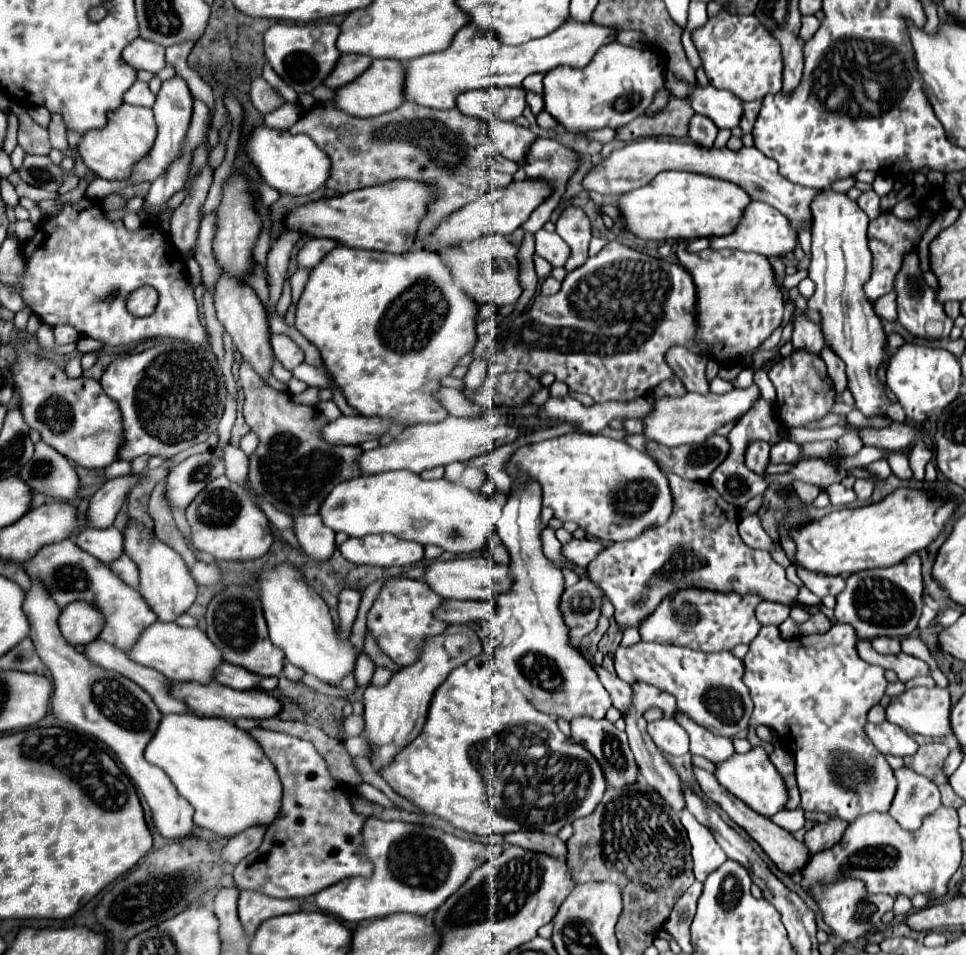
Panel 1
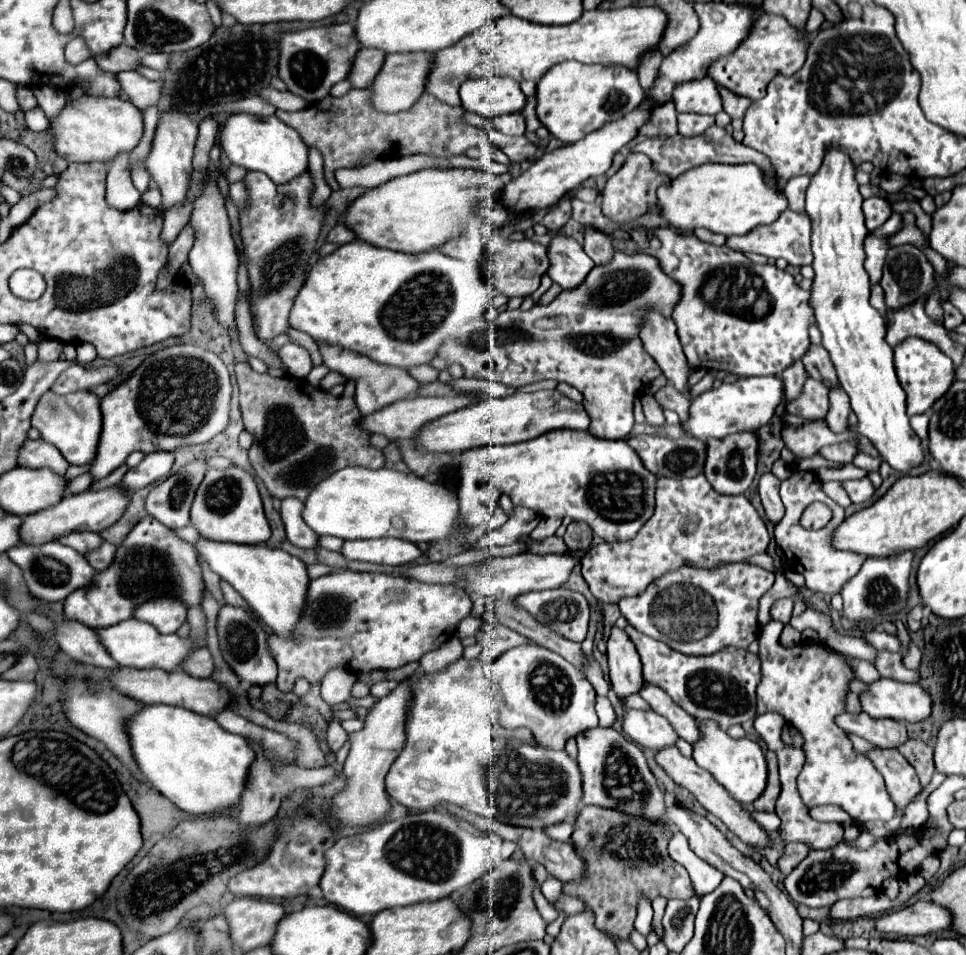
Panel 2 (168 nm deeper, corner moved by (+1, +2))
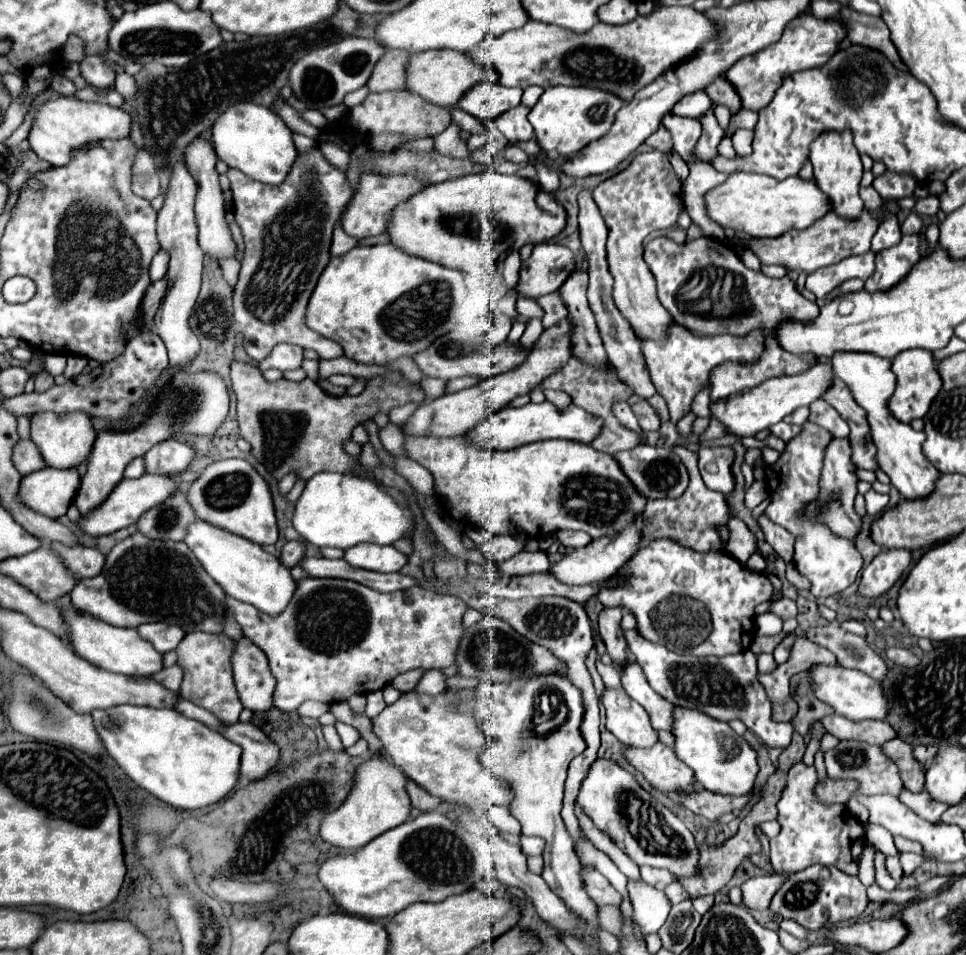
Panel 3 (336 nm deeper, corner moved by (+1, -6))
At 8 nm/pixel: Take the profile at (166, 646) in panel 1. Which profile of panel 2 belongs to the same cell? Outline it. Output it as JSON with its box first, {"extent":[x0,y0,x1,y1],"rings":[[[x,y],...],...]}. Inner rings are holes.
{"extent":[96,620,194,670],"rings":[[[124,620],[116,626],[108,628],[96,628],[96,636],[100,636],[102,646],[108,650],[108,654],[118,662],[118,666],[136,666],[136,668],[162,668],[162,670],[176,670],[180,668],[182,658],[194,650],[194,642],[188,638],[178,638],[176,634],[160,634],[152,624],[144,624],[140,620]]]}

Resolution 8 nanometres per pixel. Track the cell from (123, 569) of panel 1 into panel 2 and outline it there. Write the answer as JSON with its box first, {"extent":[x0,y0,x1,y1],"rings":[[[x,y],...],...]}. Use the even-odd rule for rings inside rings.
{"extent":[84,542,116,572],"rings":[[[102,542],[96,550],[84,554],[84,556],[86,556],[88,564],[90,564],[94,570],[100,572],[100,570],[108,568],[108,564],[110,564],[112,558],[114,558],[114,552],[116,552],[116,546],[114,546],[114,544],[110,544],[110,542]]]}

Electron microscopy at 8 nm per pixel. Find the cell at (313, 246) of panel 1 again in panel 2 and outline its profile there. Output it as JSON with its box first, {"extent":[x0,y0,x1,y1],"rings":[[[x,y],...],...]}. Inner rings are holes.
{"extent":[328,224,356,244],"rings":[[[336,224],[332,230],[330,230],[330,234],[328,234],[328,240],[332,240],[332,242],[336,242],[336,244],[346,244],[346,242],[352,242],[356,238],[356,234],[348,228],[348,226],[344,226],[344,224]]]}

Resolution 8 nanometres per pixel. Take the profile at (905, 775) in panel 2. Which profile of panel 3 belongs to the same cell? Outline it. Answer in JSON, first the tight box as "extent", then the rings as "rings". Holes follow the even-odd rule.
{"extent":[824,740,904,796],"rings":[[[842,740],[834,750],[824,752],[826,758],[826,770],[832,778],[854,778],[860,782],[862,794],[892,794],[898,796],[904,790],[904,784],[900,780],[900,770],[888,756],[884,756],[880,746],[870,746],[856,740]]]}

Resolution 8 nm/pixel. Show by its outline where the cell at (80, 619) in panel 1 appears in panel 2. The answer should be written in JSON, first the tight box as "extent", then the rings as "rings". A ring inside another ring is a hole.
{"extent":[64,516,204,628],"rings":[[[144,516],[118,546],[112,564],[98,572],[88,586],[74,590],[66,598],[64,614],[90,628],[106,628],[132,618],[140,604],[160,596],[176,598],[188,608],[200,606],[202,592],[204,580],[196,548],[190,542],[178,538],[174,530],[164,528],[164,524],[158,520],[152,520],[152,516]]]}

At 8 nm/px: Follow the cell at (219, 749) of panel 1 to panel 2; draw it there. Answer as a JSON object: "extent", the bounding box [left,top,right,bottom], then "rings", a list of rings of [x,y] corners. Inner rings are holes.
{"extent":[126,704,254,816],"rings":[[[146,704],[134,716],[130,716],[126,720],[126,734],[130,740],[132,756],[140,768],[140,772],[144,774],[144,778],[152,784],[152,788],[156,788],[160,794],[164,794],[180,810],[184,810],[192,816],[220,814],[220,812],[234,808],[240,802],[254,752],[242,736],[226,732],[212,718],[196,714],[186,708],[178,708],[178,706]]]}

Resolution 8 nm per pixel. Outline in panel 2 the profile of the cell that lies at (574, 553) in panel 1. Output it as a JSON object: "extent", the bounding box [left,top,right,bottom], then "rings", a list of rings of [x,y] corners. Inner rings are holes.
{"extent":[528,536,566,554],"rings":[[[550,536],[550,538],[542,540],[542,542],[530,542],[528,552],[534,552],[534,554],[564,554],[566,544],[558,536]]]}

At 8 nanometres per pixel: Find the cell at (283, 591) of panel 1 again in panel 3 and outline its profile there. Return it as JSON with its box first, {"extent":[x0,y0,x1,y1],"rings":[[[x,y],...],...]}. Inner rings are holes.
{"extent":[184,520,296,616],"rings":[[[196,520],[188,528],[184,542],[196,554],[204,570],[222,586],[228,596],[240,602],[248,602],[268,616],[278,616],[278,612],[286,608],[288,600],[292,600],[296,592],[296,580],[292,578],[290,570],[284,568],[276,556],[264,552],[262,546],[250,540],[234,536],[208,522]]]}

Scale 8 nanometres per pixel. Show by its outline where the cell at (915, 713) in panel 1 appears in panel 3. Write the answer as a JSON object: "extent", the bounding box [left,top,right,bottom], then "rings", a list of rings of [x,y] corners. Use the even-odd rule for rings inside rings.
{"extent":[812,664,890,720],"rings":[[[820,664],[812,668],[812,680],[814,680],[814,694],[848,720],[886,720],[890,712],[888,696],[884,696],[880,682],[866,676],[860,670]]]}

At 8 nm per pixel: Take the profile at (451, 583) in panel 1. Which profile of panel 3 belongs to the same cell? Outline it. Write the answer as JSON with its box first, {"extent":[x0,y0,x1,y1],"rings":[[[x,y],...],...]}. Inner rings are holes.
{"extent":[548,522,640,584],"rings":[[[634,522],[622,534],[592,540],[584,548],[576,548],[576,550],[566,552],[562,556],[562,560],[558,560],[550,566],[548,574],[556,576],[556,580],[560,580],[564,584],[592,584],[592,582],[598,582],[598,580],[606,580],[606,578],[614,576],[618,572],[618,568],[628,560],[628,556],[632,556],[638,550],[638,542],[640,542],[640,528]]]}

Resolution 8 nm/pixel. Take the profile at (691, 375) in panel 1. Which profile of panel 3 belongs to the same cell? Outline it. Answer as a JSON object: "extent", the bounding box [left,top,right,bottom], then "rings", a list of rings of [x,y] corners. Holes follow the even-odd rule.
{"extent":[592,150,682,340],"rings":[[[658,150],[638,154],[626,170],[604,180],[592,196],[608,226],[606,250],[614,276],[614,302],[640,340],[664,340],[664,330],[668,330],[672,318],[656,296],[654,276],[642,258],[642,242],[650,232],[674,226],[680,214],[682,184],[668,156]]]}

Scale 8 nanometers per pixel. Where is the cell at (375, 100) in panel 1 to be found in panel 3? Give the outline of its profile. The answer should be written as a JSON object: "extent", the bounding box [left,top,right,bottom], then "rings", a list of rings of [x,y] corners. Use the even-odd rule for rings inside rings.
{"extent":[406,50,498,106],"rings":[[[428,50],[412,54],[406,62],[406,90],[412,94],[418,94],[424,102],[436,104],[436,106],[456,106],[456,102],[462,98],[462,94],[472,88],[476,82],[482,80],[498,80],[498,74],[490,68],[474,64],[466,54],[454,52],[454,50]]]}

